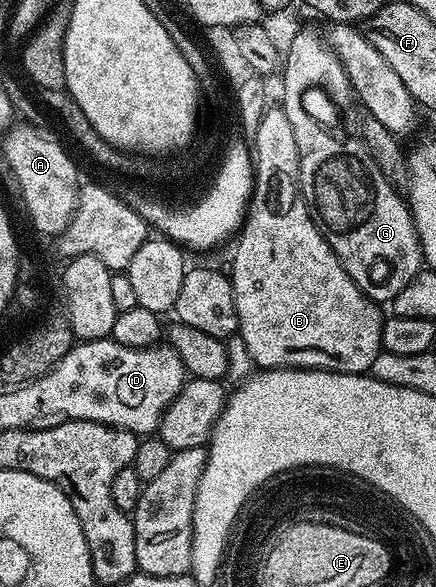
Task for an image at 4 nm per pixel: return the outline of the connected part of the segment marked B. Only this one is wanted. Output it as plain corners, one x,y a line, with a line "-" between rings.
269,106
262,115
258,124
258,133
251,139
253,159
253,194
244,218
244,224
239,229
236,237
237,249
233,252
233,293
235,294
235,310
237,311
237,332
241,337
241,343
245,345
247,354
253,359
258,369
266,368
322,368
325,372
360,372
368,373
372,369
375,358
381,351
381,326
383,315
379,309
378,301
367,298
359,286
343,270
339,258
331,250
331,246
325,241
325,235
317,228
313,221
313,214
305,205
305,199
301,193
301,182
299,180
299,146
295,146
295,134
291,130
291,122
287,122
287,114
284,107

